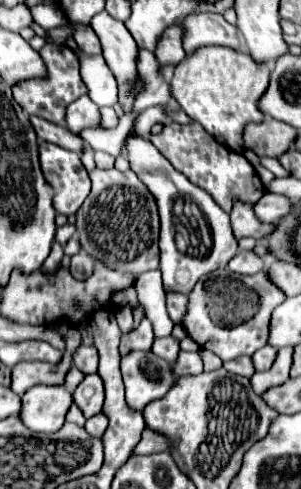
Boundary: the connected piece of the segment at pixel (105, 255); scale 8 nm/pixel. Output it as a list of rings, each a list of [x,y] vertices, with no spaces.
[[[94,169],[90,173],[92,191],[76,213],[76,233],[80,247],[94,259],[130,273],[134,279],[144,273],[158,269],[158,207],[152,193],[136,177],[134,171],[118,169]]]

